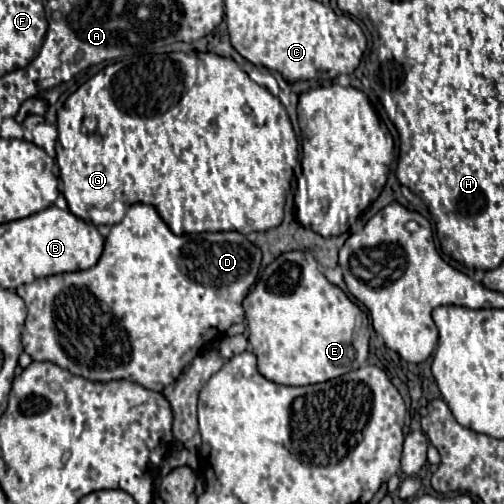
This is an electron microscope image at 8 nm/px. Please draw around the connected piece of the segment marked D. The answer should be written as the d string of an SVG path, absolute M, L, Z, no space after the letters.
M136 204L130 206L130 210L126 212L124 220L120 224L114 224L108 238L106 238L106 246L102 252L102 258L98 260L98 264L90 270L80 270L80 272L68 272L68 274L56 274L56 276L48 276L48 278L38 278L32 284L24 284L18 286L16 292L18 296L26 302L28 308L28 318L26 318L26 326L22 332L22 346L24 352L32 356L32 360L40 360L40 362L52 362L60 368L70 370L72 374L78 374L82 378L94 380L94 382L110 382L110 380L128 380L134 384L140 384L148 390L156 390L162 392L168 384L172 384L180 372L194 360L194 356L198 356L198 352L204 348L204 344L208 340L218 338L218 334L226 334L226 330L232 324L244 322L244 308L242 308L242 300L246 298L246 294L250 292L252 284L256 282L258 276L258 268L260 268L260 260L262 260L262 252L256 244L252 244L244 234L240 232L202 232L202 250L200 250L200 234L184 234L184 236L176 236L166 222L160 218L160 214L156 212L154 206L148 204Z

